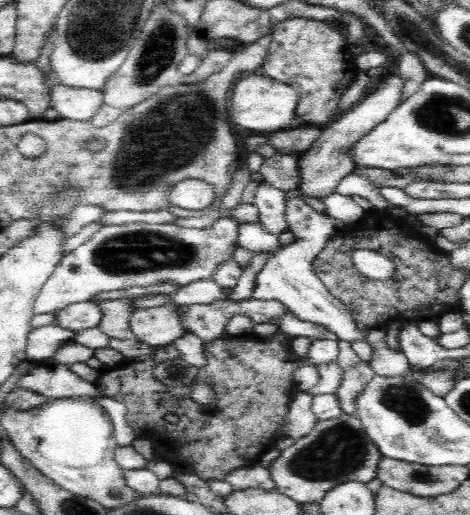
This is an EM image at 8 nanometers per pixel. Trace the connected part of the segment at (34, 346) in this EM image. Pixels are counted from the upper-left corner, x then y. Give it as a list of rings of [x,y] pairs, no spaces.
[[[55,325],[36,327],[28,337],[27,359],[30,362],[54,361],[53,353],[56,348],[68,341],[74,341],[76,333]]]

